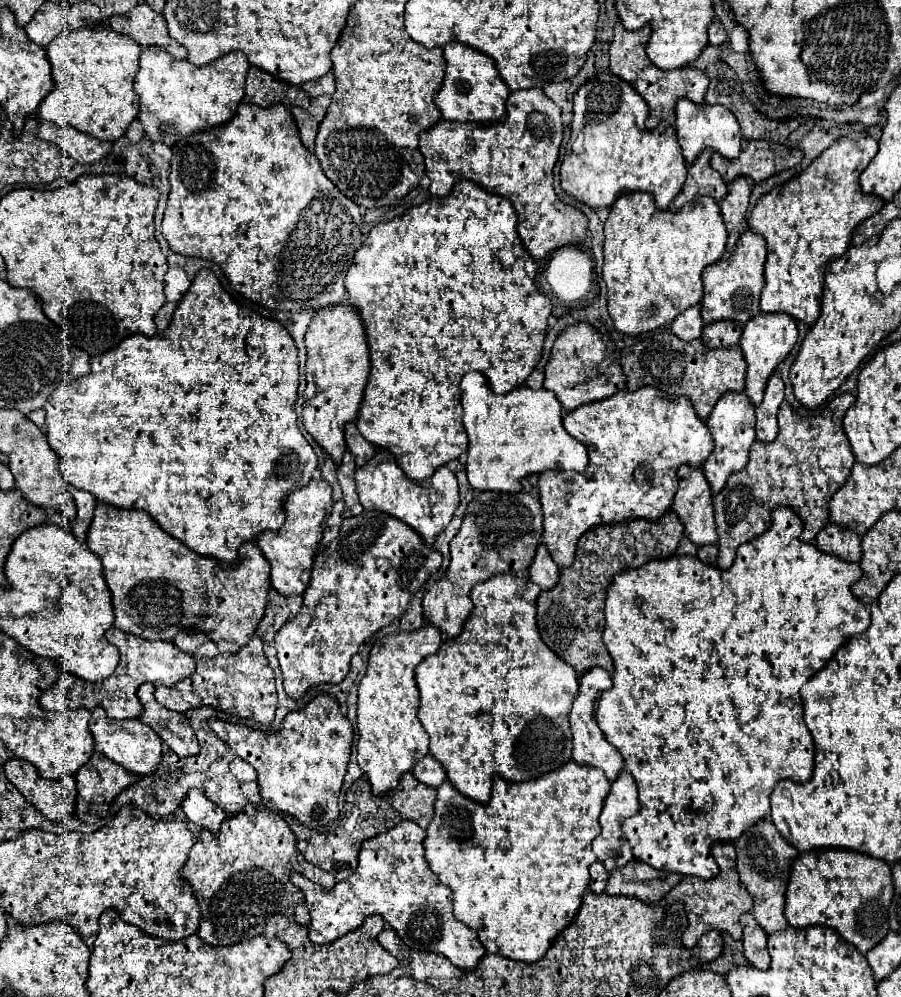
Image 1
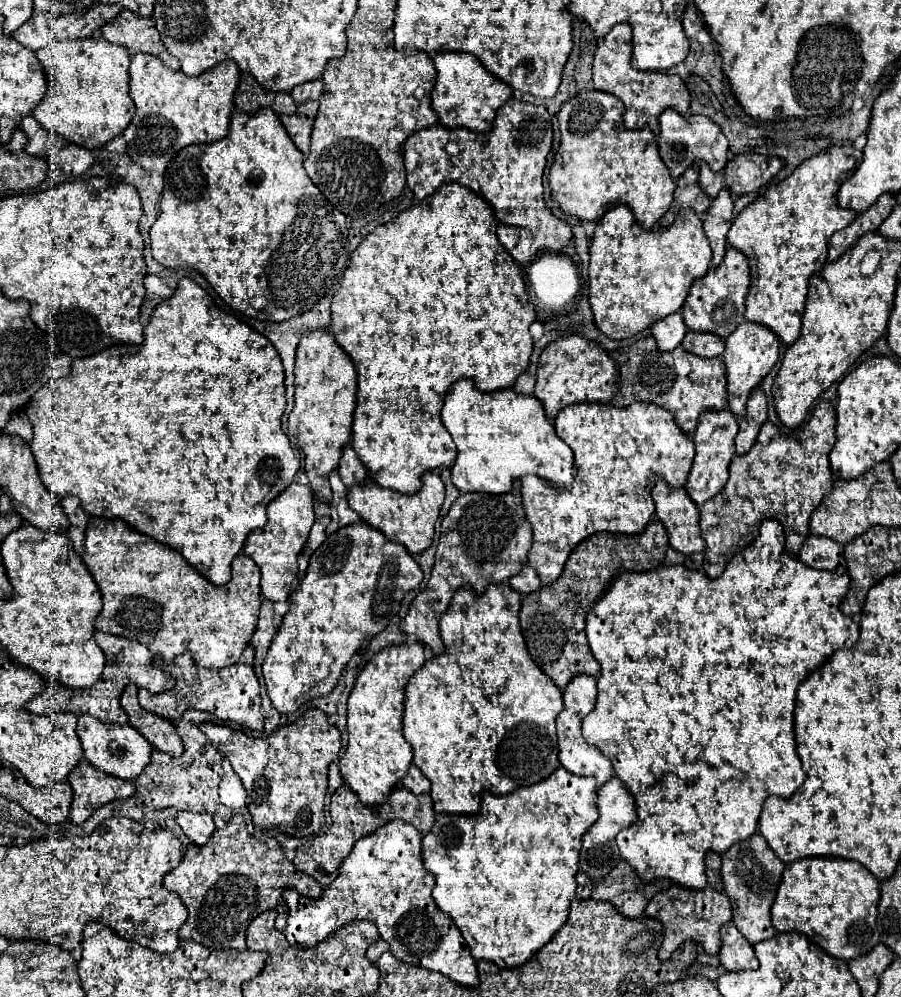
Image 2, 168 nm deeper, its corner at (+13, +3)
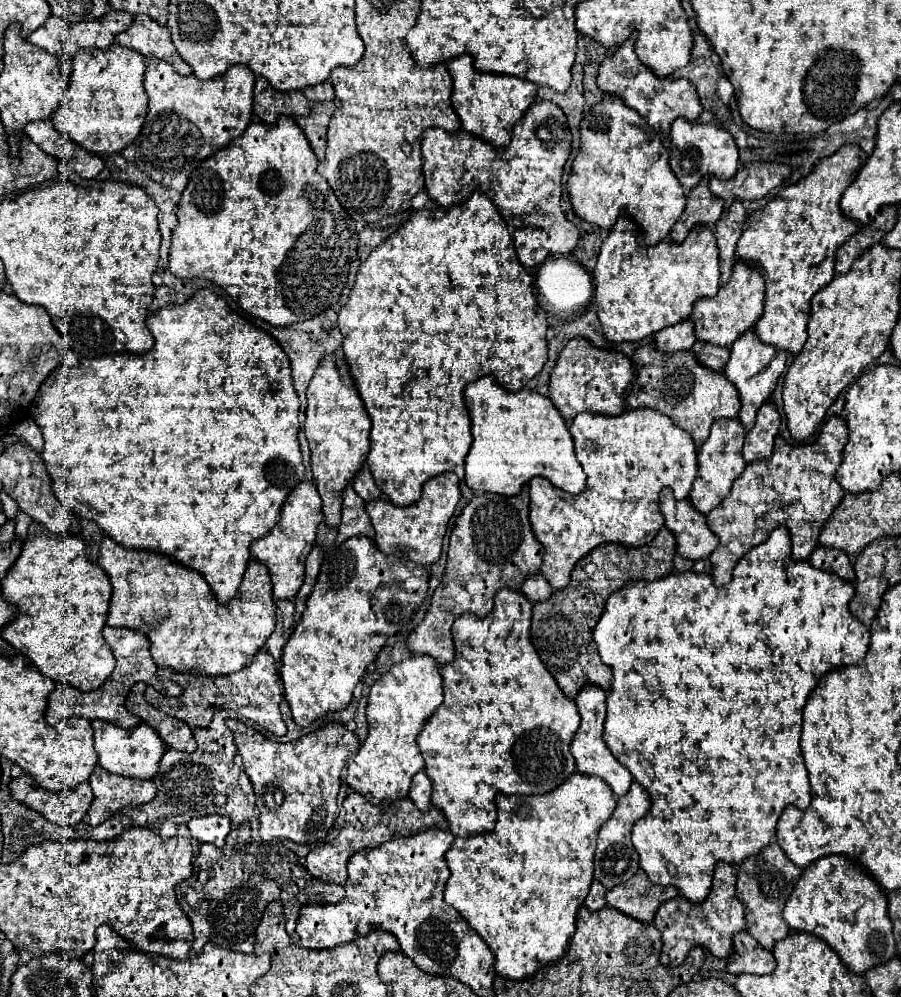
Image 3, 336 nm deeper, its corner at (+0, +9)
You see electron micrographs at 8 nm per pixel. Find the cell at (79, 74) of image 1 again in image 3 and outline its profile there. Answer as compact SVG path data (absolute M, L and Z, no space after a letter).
M118 43L110 49L82 49L74 55L74 73L60 105L52 115L54 127L92 155L114 155L128 147L140 133L148 111L142 87L146 59Z

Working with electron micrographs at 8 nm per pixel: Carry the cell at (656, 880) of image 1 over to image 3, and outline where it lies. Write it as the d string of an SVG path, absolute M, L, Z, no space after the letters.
M642 869L626 881L620 887L614 887L606 893L606 905L612 909L622 911L624 915L640 921L640 923L652 923L658 907L666 903L668 899L674 899L678 895L676 887L664 887L654 885Z

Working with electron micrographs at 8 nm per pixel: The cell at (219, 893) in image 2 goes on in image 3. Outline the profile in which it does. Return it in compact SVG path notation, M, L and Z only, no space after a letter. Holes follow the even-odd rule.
M248 823L234 829L222 849L202 845L194 861L194 875L184 883L180 883L180 887L176 887L176 899L186 911L194 929L192 951L196 955L208 941L214 941L216 945L230 951L252 953L256 941L254 931L262 919L264 907L270 901L280 901L284 905L286 929L290 939L296 943L296 923L302 905L338 903L342 897L344 897L342 885L328 885L320 879L310 877L300 859L286 847L274 849L270 845L248 843ZM240 849L256 851L250 857L254 859L254 867L248 867L248 863L244 863L248 861L248 855L242 855L246 859L240 859Z

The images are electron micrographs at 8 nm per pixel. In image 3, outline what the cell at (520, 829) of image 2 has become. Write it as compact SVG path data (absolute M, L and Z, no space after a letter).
M574 773L566 783L562 783L558 789L554 789L550 795L532 795L532 797L506 797L499 794L496 799L497 821L494 831L488 833L480 833L474 837L456 837L454 845L450 847L450 851L446 853L446 863L450 869L450 879L446 883L446 891L444 891L444 901L454 907L472 929L478 931L478 935L488 943L488 947L492 949L492 953L496 955L496 971L500 973L500 977L506 977L510 981L522 981L530 975L534 975L536 971L540 971L542 967L550 965L550 963L558 963L558 959L562 959L562 955L566 955L566 949L570 945L570 939L576 931L574 921L576 921L576 911L578 907L584 903L588 889L592 885L592 871L594 871L594 847L596 847L596 837L600 827L612 817L614 809L616 809L616 799L614 793L610 791L610 787L596 777L588 777L582 773Z

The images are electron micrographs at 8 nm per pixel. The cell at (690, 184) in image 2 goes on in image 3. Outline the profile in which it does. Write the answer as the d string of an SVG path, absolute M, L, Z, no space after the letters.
M704 177L688 195L686 199L686 209L680 217L680 221L674 225L672 233L670 233L670 241L672 243L682 243L686 239L686 235L690 233L690 229L694 225L706 225L706 227L714 227L716 221L722 217L724 213L724 201L714 197L708 189L708 177Z

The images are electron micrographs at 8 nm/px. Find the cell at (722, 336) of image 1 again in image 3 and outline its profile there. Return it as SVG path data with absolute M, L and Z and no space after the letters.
M700 341L694 343L692 353L698 359L698 363L702 363L704 367L708 367L712 371L722 371L726 367L728 355L730 355L730 351L726 347L714 347L710 343L700 343Z

